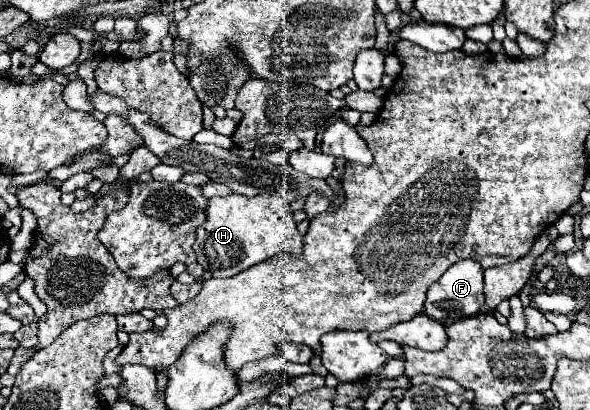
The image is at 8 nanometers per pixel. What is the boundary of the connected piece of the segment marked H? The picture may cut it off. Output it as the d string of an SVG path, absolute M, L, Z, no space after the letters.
M235 194L217 196L209 200L205 208L207 220L197 228L197 238L193 250L197 254L197 262L213 274L213 278L229 278L235 276L271 256L281 252L301 254L303 236L297 230L293 220L290 203L275 194L261 194L255 198Z

